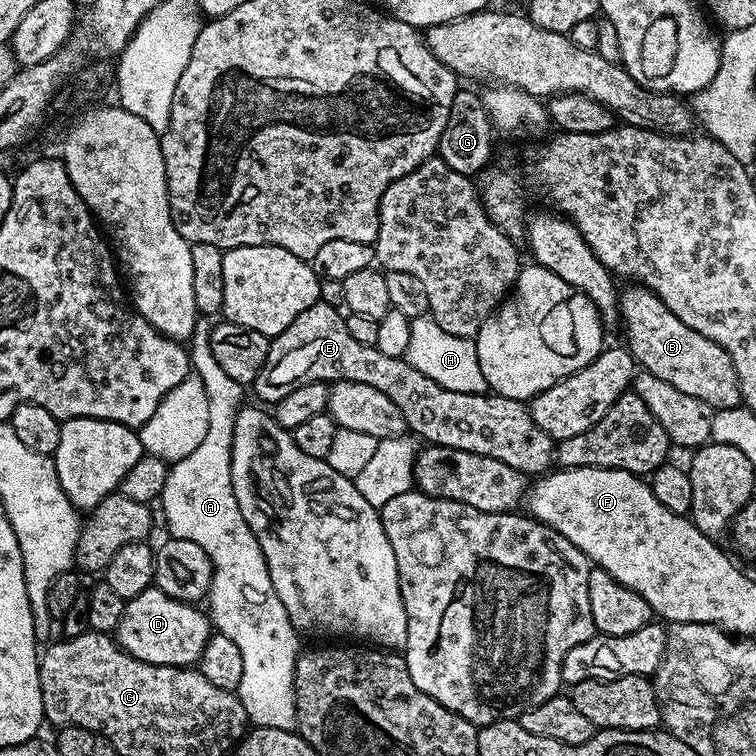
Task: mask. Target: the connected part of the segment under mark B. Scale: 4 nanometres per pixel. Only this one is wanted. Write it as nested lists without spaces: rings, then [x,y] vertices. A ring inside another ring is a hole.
[[[628,286],[618,296],[618,316],[624,320],[624,332],[628,335],[626,347],[643,371],[670,382],[674,390],[690,394],[706,402],[713,410],[736,410],[741,407],[740,383],[734,370],[734,362],[718,342],[710,342],[698,330],[690,330],[682,318],[670,314],[670,310],[649,288]]]

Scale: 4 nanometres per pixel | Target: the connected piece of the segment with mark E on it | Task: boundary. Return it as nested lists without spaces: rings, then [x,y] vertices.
[[[318,302],[302,310],[302,314],[298,314],[298,318],[294,318],[294,322],[290,322],[290,326],[282,330],[282,334],[271,337],[266,362],[262,370],[258,370],[258,378],[254,382],[257,398],[265,400],[265,402],[260,402],[268,406],[275,405],[277,400],[286,398],[286,394],[307,384],[338,380],[366,382],[366,386],[374,386],[374,390],[382,390],[382,394],[386,394],[386,398],[390,398],[390,402],[394,402],[394,406],[402,410],[405,429],[413,437],[421,436],[429,445],[466,450],[470,454],[482,454],[486,458],[498,458],[498,462],[506,462],[506,466],[525,474],[533,474],[532,472],[544,474],[553,467],[554,441],[552,436],[535,425],[534,418],[530,418],[525,401],[483,392],[470,394],[469,392],[446,390],[438,386],[434,378],[426,378],[422,370],[414,370],[414,366],[410,366],[407,359],[382,354],[382,350],[378,350],[376,346],[362,346],[362,342],[357,342],[350,335],[350,330],[346,330],[344,318],[345,313],[339,307]]]

